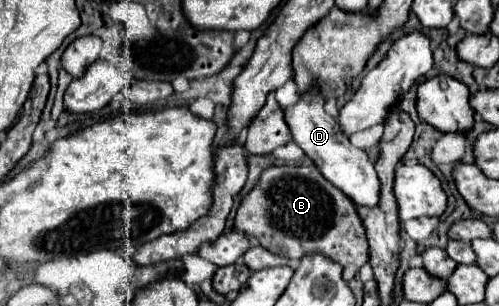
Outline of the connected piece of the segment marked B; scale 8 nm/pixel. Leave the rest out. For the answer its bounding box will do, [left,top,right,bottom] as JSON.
[236,165,370,281]

